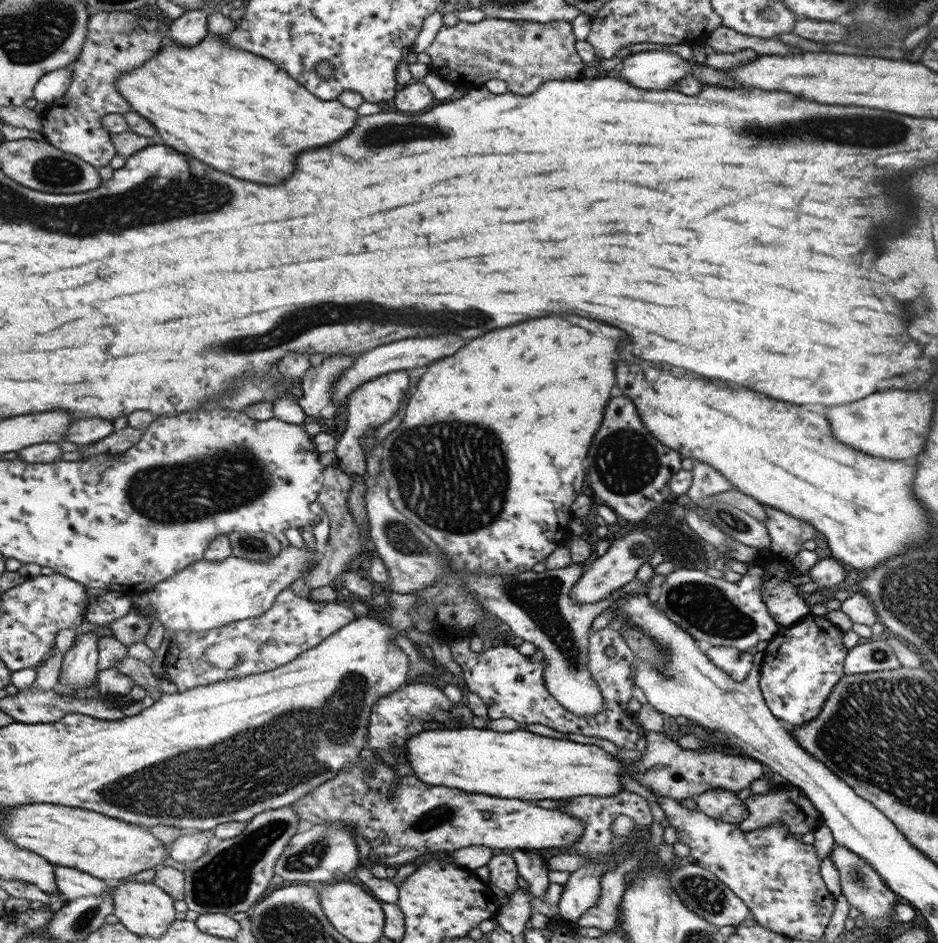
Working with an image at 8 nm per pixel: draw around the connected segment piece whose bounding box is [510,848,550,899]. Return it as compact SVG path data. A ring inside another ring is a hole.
M514 849L510 852L515 860L517 872L526 880L531 896L545 898L550 881L547 860L540 854L526 849Z

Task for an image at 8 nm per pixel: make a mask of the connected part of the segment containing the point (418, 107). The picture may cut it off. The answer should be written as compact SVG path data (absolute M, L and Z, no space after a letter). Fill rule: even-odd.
M413 80L397 91L394 106L399 112L406 114L417 114L425 112L437 104L436 98L432 96L430 88L420 80Z

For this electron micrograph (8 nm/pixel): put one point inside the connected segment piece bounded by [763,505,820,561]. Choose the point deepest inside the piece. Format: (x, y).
(787, 534)

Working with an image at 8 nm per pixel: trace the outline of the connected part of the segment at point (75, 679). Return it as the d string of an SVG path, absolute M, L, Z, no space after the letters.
M92 634L75 639L75 644L62 660L62 670L54 687L60 696L74 696L74 690L88 688L96 683L99 668L99 640Z

